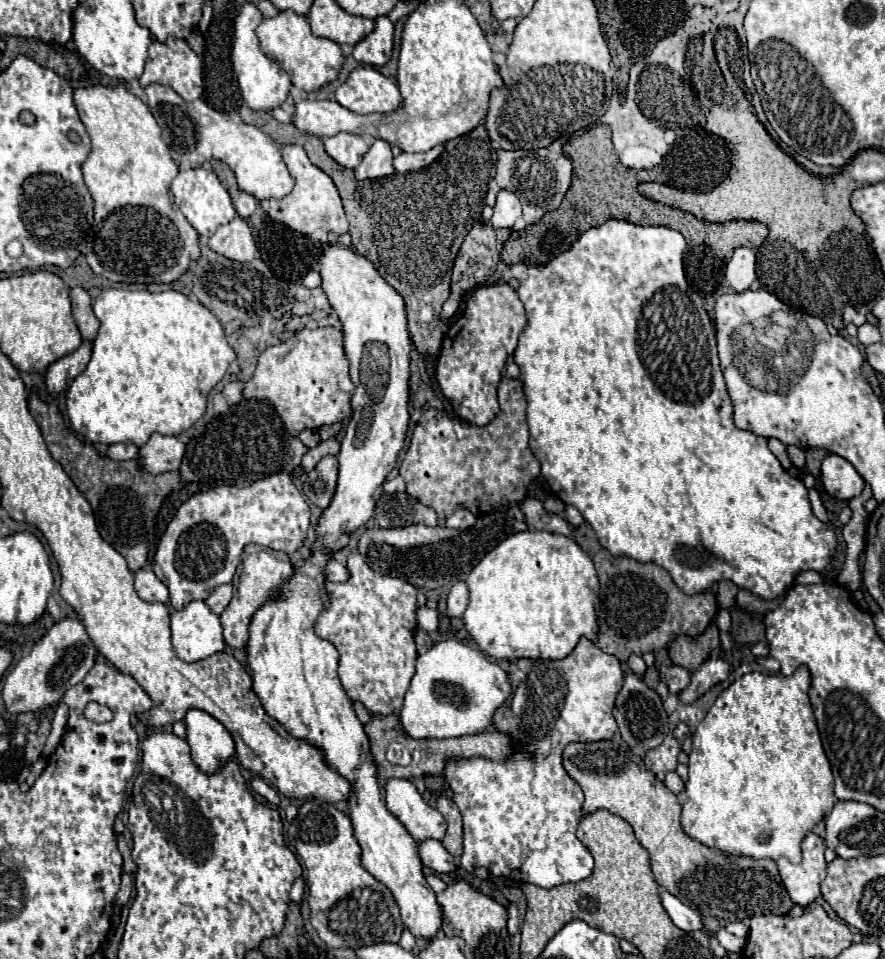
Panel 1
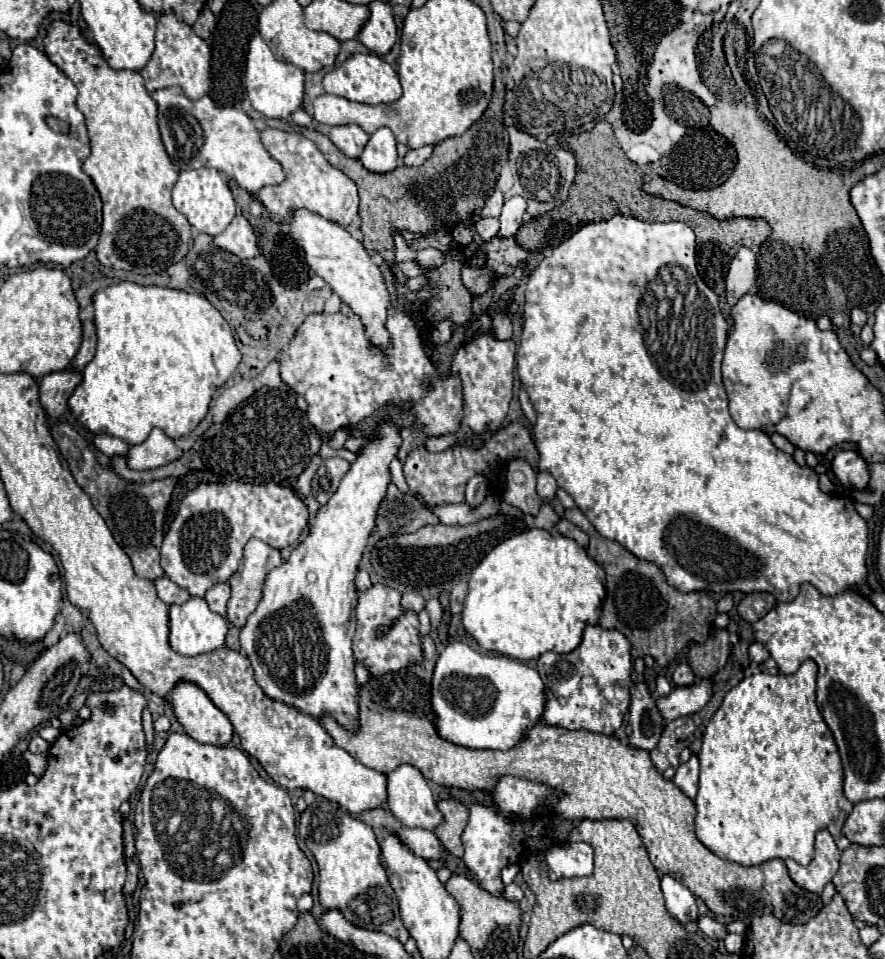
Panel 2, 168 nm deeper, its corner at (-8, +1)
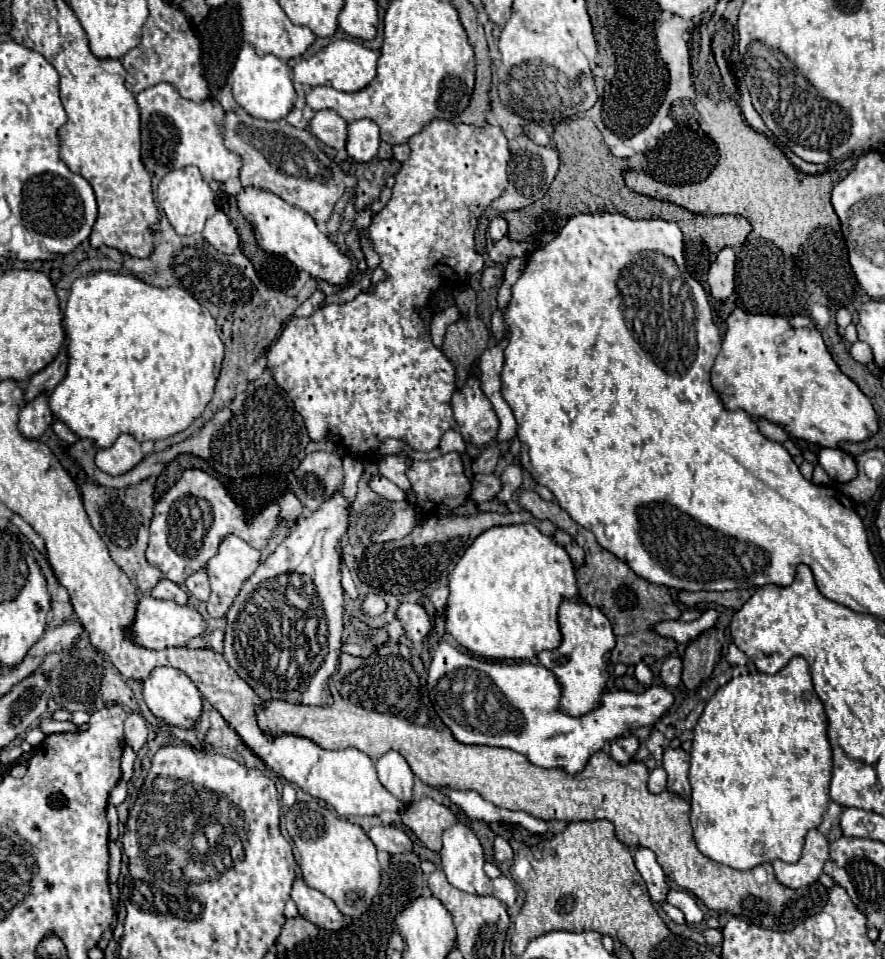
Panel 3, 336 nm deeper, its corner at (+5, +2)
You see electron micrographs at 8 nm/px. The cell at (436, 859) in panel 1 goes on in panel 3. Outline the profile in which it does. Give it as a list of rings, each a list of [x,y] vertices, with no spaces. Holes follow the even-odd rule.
[[[372,826],[368,830],[368,838],[378,850],[384,850],[388,854],[400,854],[404,850],[412,850],[412,840],[408,838],[408,834],[392,826]]]

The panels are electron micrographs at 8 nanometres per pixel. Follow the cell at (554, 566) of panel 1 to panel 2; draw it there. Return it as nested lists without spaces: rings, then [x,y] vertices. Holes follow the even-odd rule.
[[[529,529],[499,543],[471,573],[463,625],[481,649],[533,661],[547,651],[571,653],[587,625],[597,625],[605,597],[605,571],[569,537]]]

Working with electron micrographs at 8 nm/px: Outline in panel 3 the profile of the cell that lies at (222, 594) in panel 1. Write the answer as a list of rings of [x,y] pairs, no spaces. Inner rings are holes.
[[[198,570],[194,574],[190,574],[186,578],[186,588],[190,594],[194,594],[198,600],[206,602],[208,600],[208,594],[210,594],[210,586],[208,586],[208,576],[204,574],[204,570]]]

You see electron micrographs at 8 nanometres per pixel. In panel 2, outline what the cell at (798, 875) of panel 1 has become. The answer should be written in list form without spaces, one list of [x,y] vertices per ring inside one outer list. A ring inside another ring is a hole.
[[[821,829],[815,837],[815,857],[813,857],[813,861],[807,867],[803,867],[803,865],[795,863],[793,859],[787,859],[785,865],[789,869],[791,879],[801,889],[807,889],[807,891],[819,895],[823,891],[823,887],[837,873],[839,857],[841,857],[841,853],[839,853],[831,833],[827,829]]]

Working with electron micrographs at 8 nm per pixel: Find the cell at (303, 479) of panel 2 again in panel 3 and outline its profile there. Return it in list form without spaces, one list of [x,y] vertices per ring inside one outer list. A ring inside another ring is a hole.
[[[286,492],[278,502],[278,506],[280,506],[280,520],[296,522],[302,516],[302,504],[292,492]]]

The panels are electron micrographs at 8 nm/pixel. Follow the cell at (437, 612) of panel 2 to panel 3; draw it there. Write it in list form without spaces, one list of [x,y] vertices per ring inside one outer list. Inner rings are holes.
[[[400,604],[396,608],[396,618],[404,624],[404,636],[414,644],[420,644],[432,628],[430,618],[420,604]]]

